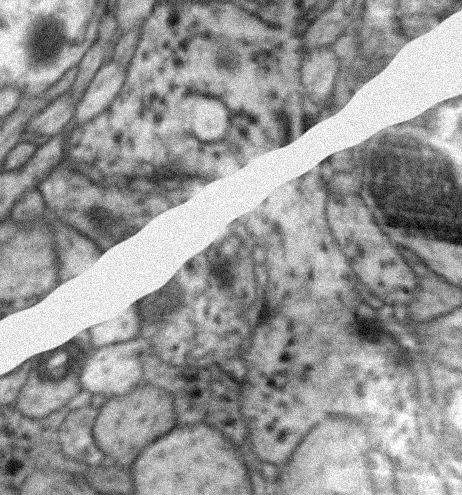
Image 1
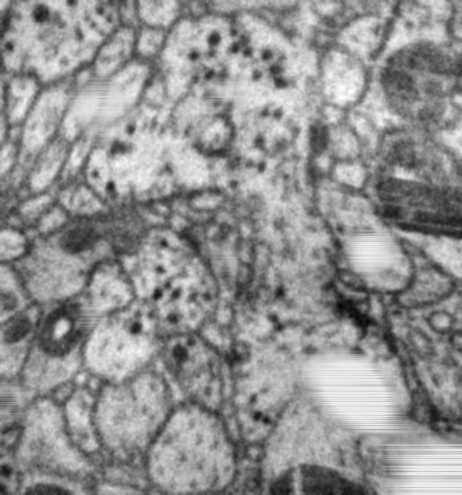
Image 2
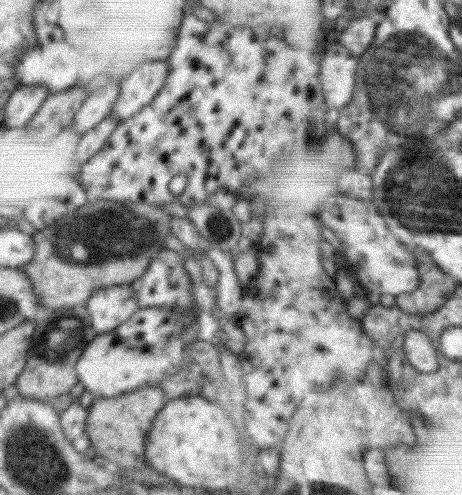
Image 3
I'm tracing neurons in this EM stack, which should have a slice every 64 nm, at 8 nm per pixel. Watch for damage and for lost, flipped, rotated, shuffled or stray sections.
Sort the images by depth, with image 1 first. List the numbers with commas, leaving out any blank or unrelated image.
1, 2, 3

